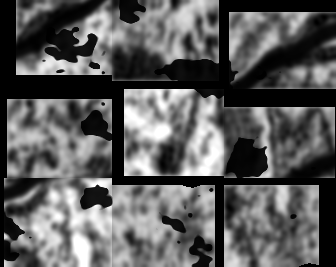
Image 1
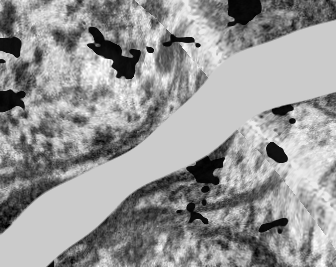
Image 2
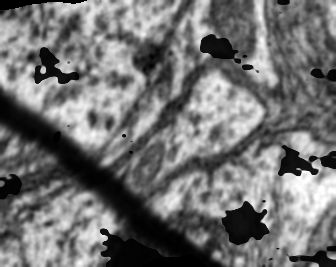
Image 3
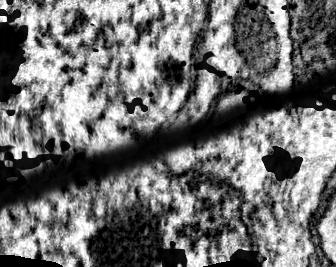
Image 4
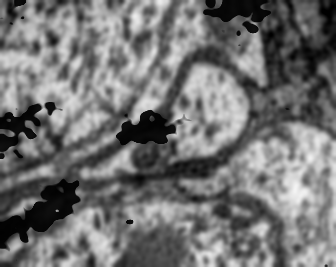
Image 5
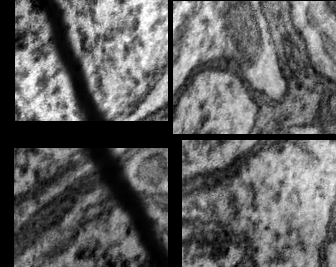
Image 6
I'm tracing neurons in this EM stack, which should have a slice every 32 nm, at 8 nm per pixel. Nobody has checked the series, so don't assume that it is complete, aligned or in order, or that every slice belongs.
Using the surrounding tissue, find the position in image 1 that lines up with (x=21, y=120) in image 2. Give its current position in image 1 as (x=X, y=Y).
(x=20, y=154)

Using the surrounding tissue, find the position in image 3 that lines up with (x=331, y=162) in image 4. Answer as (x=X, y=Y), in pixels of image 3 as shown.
(x=317, y=207)

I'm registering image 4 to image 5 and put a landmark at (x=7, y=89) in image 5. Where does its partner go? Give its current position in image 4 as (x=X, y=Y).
(x=35, y=99)

